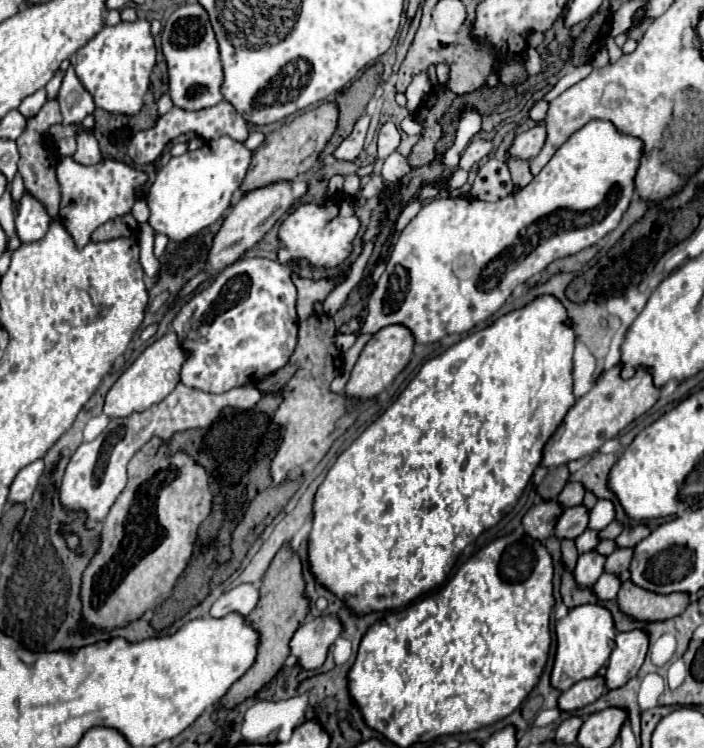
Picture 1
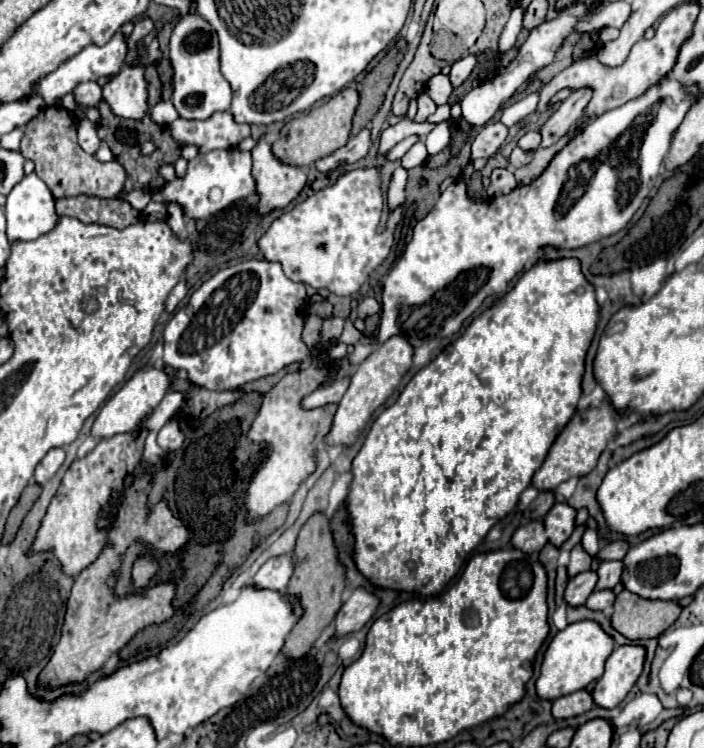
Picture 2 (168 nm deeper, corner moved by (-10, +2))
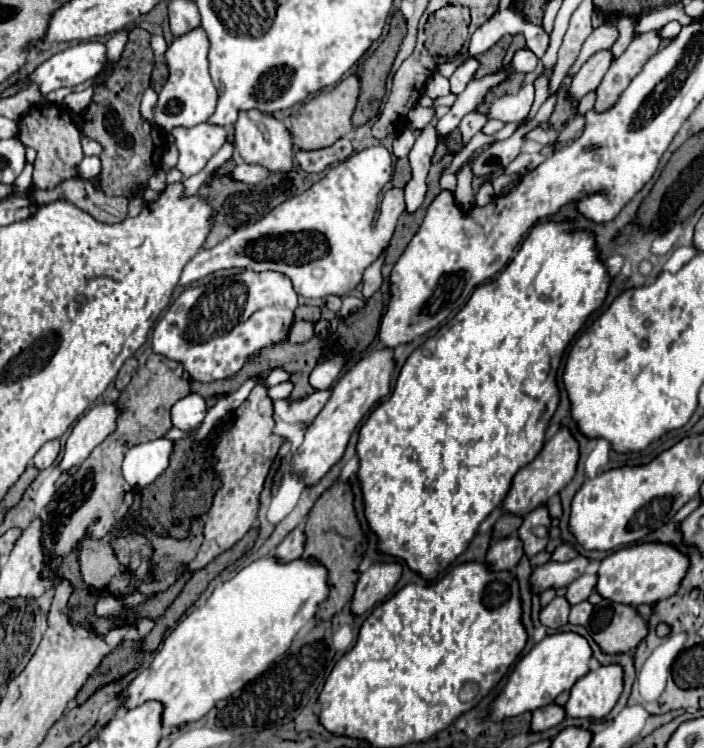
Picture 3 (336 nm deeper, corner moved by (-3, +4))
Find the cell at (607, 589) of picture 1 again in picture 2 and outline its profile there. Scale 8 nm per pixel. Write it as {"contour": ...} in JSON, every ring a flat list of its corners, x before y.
{"contour":[[596,590,586,600,586,606,592,610,608,610,616,600,616,594,612,590]]}

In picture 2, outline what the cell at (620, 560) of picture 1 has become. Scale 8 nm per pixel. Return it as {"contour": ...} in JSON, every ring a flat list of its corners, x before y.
{"contour":[[620,560,616,562,602,562,600,568,598,568,598,584,596,584,596,590,602,590,602,588,612,588,620,582,620,574,622,574,622,568,624,564]]}

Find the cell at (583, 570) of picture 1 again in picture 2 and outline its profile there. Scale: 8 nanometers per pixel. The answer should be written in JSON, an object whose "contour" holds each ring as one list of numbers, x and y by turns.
{"contour":[[584,570,584,572,576,574,574,578,570,578,564,598,566,598,568,604,578,606,578,604,586,602,586,598,594,592,594,588,596,588,596,572]]}

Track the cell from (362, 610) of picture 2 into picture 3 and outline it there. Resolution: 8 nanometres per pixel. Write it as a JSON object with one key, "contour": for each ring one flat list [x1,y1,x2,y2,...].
{"contour":[[399,562,371,564,371,568,365,570,357,582,351,610,355,614,363,614,371,610,377,602,381,602,395,588,401,574,403,574,403,566]]}

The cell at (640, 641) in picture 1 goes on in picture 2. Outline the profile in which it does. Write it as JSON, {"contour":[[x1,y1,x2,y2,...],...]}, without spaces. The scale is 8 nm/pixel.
{"contour":[[624,644,614,648,606,660,606,672,592,690,594,702,602,708,618,706,636,684,646,660,646,648,638,644]]}

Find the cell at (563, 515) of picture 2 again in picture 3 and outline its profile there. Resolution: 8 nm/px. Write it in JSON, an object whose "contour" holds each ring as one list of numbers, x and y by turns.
{"contour":[[545,506,529,512,523,518,523,524,517,530,517,538,523,542,525,556,535,556,537,552,545,550,549,540,549,524,551,520]]}

